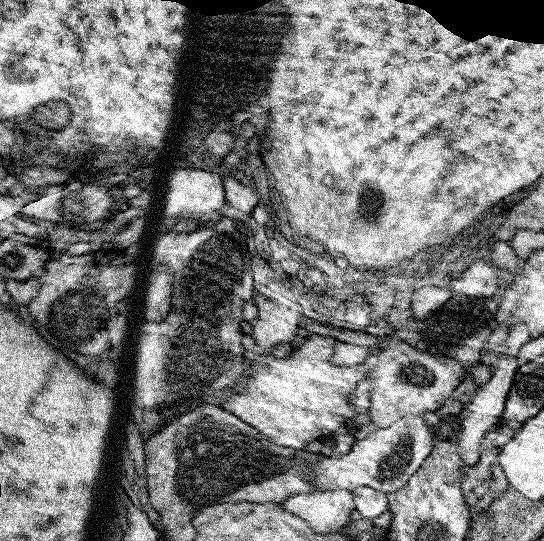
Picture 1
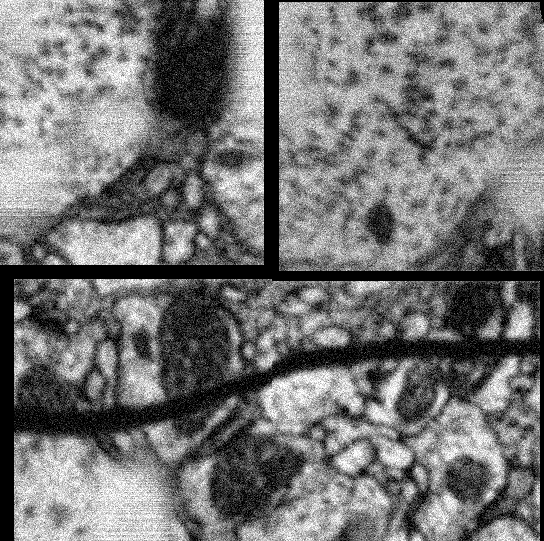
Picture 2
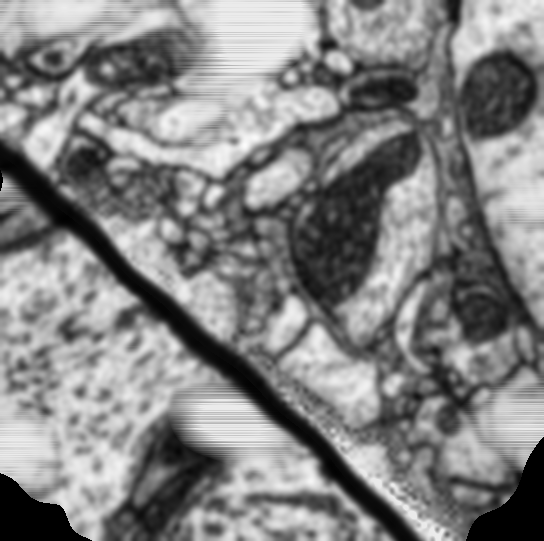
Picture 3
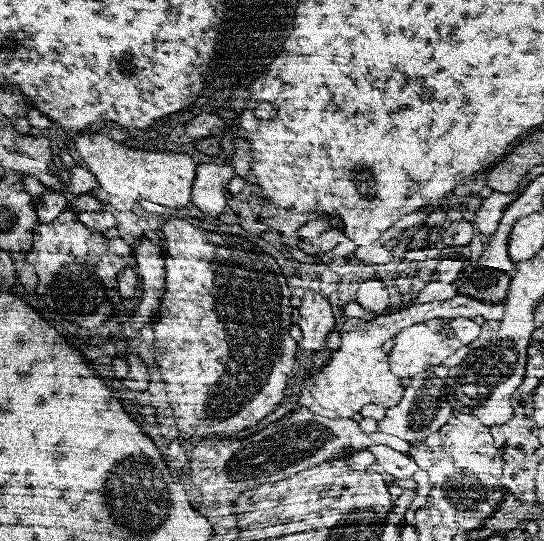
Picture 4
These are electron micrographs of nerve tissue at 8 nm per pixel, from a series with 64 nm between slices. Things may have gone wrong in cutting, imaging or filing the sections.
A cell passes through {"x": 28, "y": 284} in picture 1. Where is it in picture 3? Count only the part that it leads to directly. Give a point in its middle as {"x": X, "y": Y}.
{"x": 524, "y": 340}

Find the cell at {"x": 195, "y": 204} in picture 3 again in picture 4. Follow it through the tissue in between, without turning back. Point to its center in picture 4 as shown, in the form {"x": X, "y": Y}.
{"x": 372, "y": 295}

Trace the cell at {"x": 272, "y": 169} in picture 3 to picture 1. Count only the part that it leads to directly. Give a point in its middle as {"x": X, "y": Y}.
{"x": 278, "y": 311}

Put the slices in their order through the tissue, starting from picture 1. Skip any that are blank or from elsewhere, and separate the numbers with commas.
1, 2, 4, 3

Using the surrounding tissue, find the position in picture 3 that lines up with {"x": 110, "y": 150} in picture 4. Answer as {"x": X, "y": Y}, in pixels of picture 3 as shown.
{"x": 345, "y": 411}

